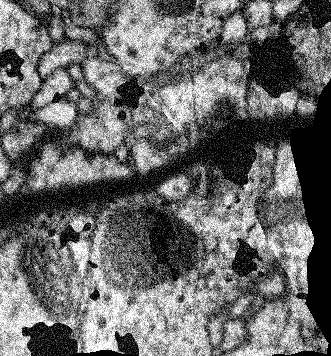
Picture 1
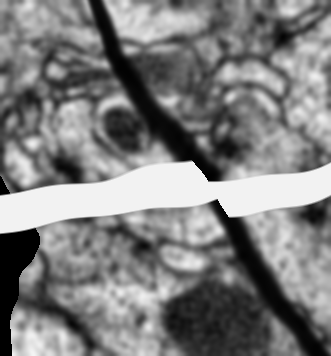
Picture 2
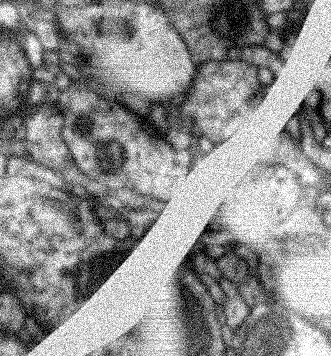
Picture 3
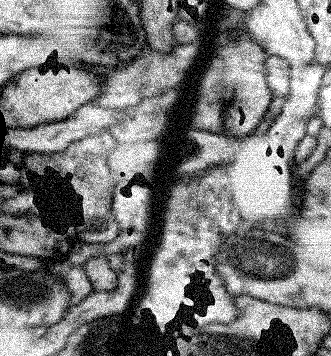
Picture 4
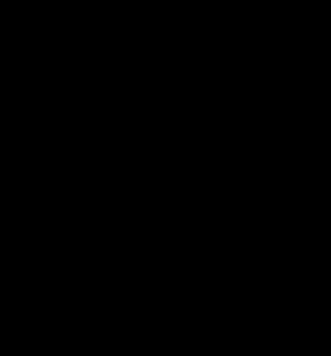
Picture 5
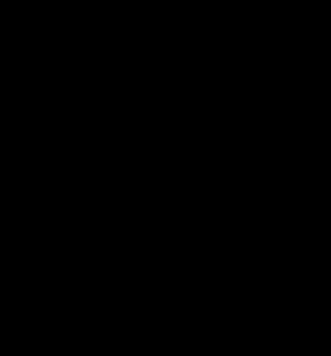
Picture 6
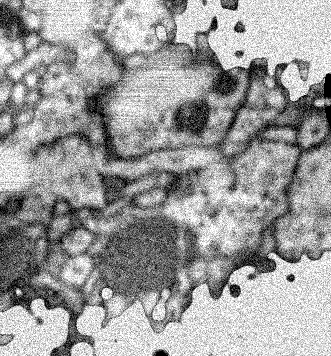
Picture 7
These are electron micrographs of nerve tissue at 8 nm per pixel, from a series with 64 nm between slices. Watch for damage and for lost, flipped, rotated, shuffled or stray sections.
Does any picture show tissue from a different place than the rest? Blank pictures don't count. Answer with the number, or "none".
4

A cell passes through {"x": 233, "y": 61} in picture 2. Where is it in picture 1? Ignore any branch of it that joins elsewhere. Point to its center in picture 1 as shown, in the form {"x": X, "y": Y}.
{"x": 64, "y": 55}

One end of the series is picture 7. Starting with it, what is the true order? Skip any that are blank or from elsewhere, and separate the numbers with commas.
7, 3, 1, 2

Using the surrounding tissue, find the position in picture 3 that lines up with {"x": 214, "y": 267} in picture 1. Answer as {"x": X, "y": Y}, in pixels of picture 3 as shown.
{"x": 68, "y": 292}

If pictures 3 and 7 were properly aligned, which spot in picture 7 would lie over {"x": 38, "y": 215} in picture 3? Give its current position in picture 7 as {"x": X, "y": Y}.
{"x": 225, "y": 186}

